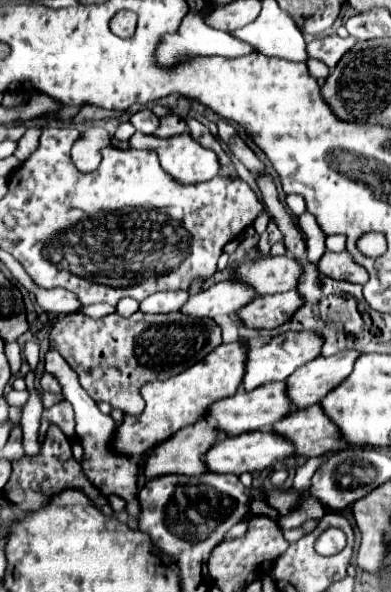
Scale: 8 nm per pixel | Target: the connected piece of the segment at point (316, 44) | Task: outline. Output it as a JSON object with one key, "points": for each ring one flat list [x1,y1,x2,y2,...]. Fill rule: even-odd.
{"points":[[329,35,323,39,313,39,309,43,311,45,307,45,307,49,313,59,319,59,319,61,327,63,329,67,335,67,337,61,343,57,343,53,347,53,357,43,357,39,353,35,349,35,345,39,339,35]]}

